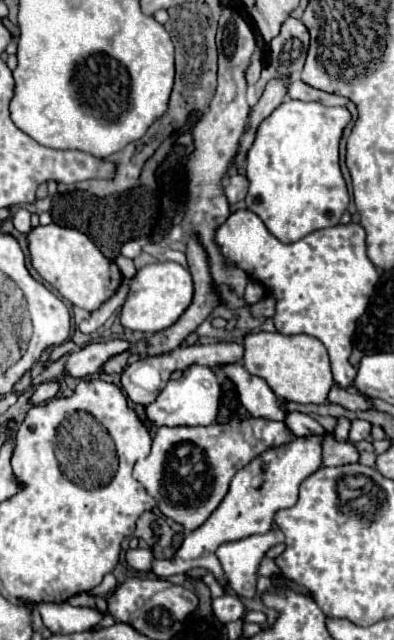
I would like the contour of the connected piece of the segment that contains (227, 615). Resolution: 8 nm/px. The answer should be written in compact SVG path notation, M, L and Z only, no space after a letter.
M223 594L223 596L213 600L213 612L215 612L215 618L219 622L227 624L227 622L233 622L233 620L239 620L243 616L243 612L245 612L245 606L239 600L239 596Z

